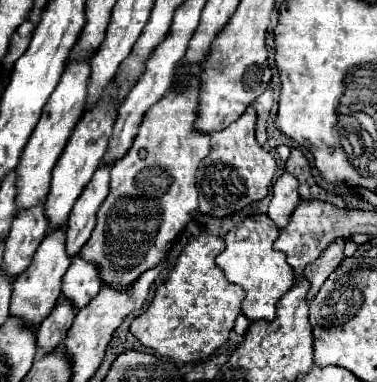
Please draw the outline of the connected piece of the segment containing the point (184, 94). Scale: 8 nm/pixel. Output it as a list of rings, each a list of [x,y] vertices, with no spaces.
[[[190,76],[186,90],[166,92],[144,116],[128,154],[110,170],[110,194],[98,208],[96,228],[80,250],[102,270],[102,284],[128,290],[140,274],[158,266],[178,234],[198,212],[196,168],[210,150],[210,136],[194,130],[200,80]]]

